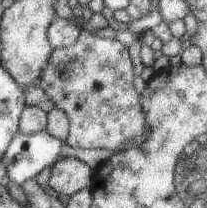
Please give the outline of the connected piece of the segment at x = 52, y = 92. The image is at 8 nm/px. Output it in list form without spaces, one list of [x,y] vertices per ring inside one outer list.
[[[81,29],[72,47],[53,48],[37,85],[53,101],[55,108],[67,115],[70,127],[66,142],[69,147],[114,151],[131,140],[135,142],[135,149],[146,141],[150,127],[146,123],[146,113],[141,109],[142,99],[133,85],[135,73],[127,49],[115,38],[103,39],[86,29]]]

